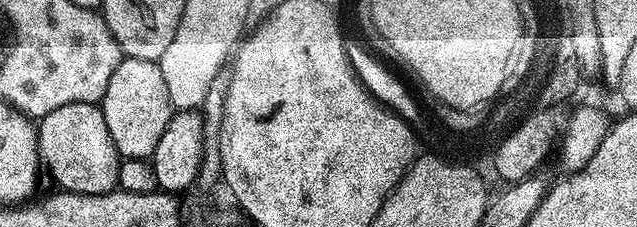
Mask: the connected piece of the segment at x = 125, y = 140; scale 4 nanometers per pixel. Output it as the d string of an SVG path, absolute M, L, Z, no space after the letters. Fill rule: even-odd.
M132 56L120 59L117 70L113 70L113 78L109 78L101 107L105 126L109 126L109 134L113 134L120 157L128 160L150 158L157 150L157 142L161 142L161 134L165 134L165 126L169 126L173 111L159 63Z

